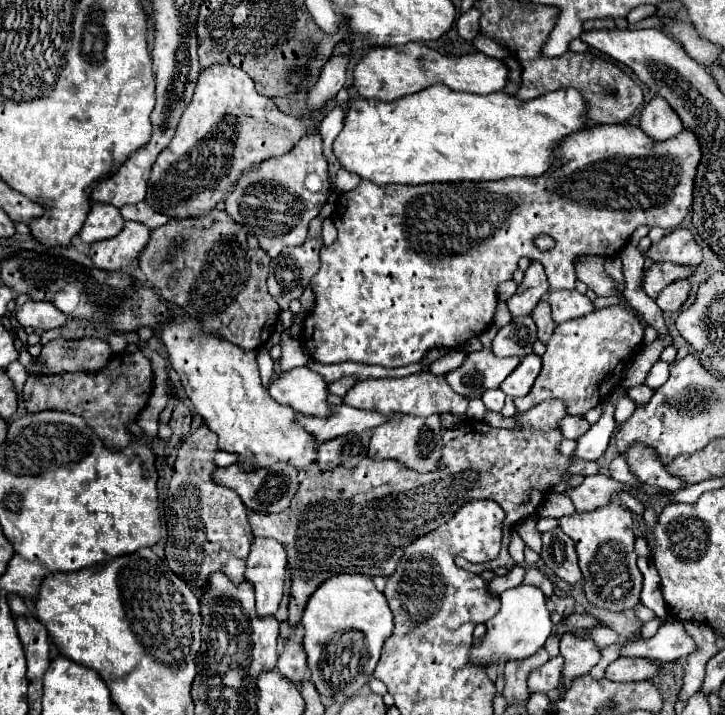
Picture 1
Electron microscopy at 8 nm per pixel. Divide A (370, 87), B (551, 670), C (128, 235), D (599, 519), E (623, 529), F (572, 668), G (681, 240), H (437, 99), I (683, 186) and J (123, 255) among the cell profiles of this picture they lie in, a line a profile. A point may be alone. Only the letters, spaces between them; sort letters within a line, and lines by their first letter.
A
B
C J
D E
F
G
H
I

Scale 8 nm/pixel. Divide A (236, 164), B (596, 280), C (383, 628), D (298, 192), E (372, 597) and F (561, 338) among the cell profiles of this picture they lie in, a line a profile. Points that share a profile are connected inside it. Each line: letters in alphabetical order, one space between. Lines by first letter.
A
B
C E
D
F

